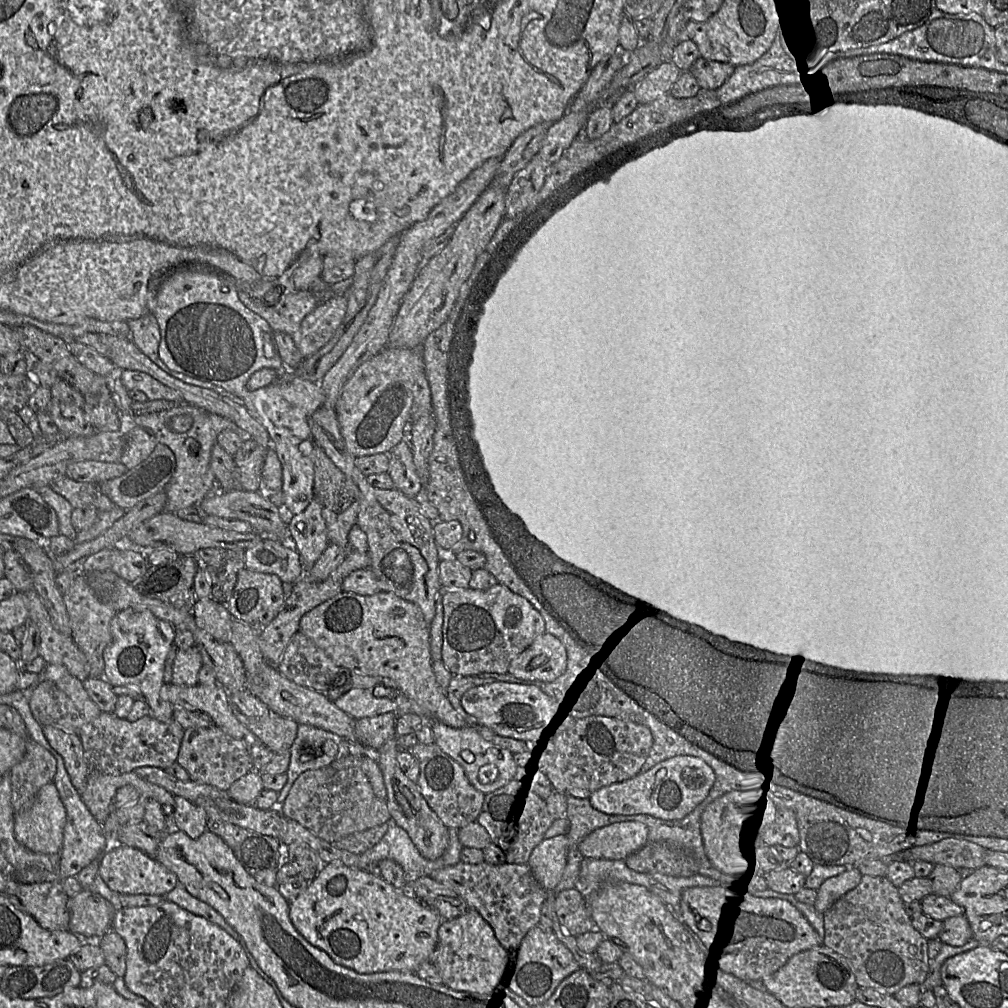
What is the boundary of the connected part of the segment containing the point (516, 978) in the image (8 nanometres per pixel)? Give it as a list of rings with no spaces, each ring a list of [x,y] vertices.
[[[535,926],[513,952],[508,980],[511,988],[533,1007],[539,1007],[554,993],[564,978],[581,968],[571,951],[556,937]]]

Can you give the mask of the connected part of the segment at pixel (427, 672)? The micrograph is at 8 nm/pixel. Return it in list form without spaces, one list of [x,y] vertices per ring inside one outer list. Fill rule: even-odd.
[[[381,591],[372,596],[340,592],[307,612],[300,620],[299,631],[321,648],[338,667],[363,675],[387,677],[394,680],[410,700],[410,708],[401,711],[409,711],[408,713],[431,718],[449,727],[465,727],[468,725],[467,722],[455,711],[436,682],[432,670],[429,625],[417,605],[393,592]]]

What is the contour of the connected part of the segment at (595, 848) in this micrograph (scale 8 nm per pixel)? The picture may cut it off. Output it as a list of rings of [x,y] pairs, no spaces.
[[[642,822],[610,824],[589,834],[580,844],[585,858],[625,860],[648,842],[649,828]]]

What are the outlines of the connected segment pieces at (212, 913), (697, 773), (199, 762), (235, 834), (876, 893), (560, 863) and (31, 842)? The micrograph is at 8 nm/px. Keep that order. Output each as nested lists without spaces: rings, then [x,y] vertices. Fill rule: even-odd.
[[[177,884],[170,892],[165,895],[165,899],[176,903],[181,908],[195,914],[202,916],[213,924],[220,926],[236,941],[240,940],[245,944],[243,938],[238,934],[218,913],[213,907],[200,899],[192,896],[181,884]]]
[[[676,756],[631,779],[595,791],[589,801],[595,809],[609,815],[649,815],[667,821],[680,820],[708,796],[714,781],[713,769],[700,758]]]
[[[216,725],[185,729],[176,762],[187,770],[192,781],[212,785],[225,791],[254,769],[249,747]]]
[[[210,818],[207,830],[221,837],[253,876],[261,869],[277,870],[287,861],[285,845],[273,836],[262,835],[229,822]]]
[[[863,875],[854,889],[839,898],[823,913],[823,920],[825,936],[822,944],[846,958],[858,987],[873,988],[882,993],[894,995],[910,984],[923,986],[930,968],[928,940],[913,927],[898,887],[893,885],[887,877]]]
[[[557,835],[545,838],[529,859],[533,876],[546,891],[552,891],[559,883],[567,863],[568,852],[568,836]]]
[[[53,782],[44,785],[35,797],[14,815],[16,840],[32,852],[58,854],[63,845],[66,809]]]

